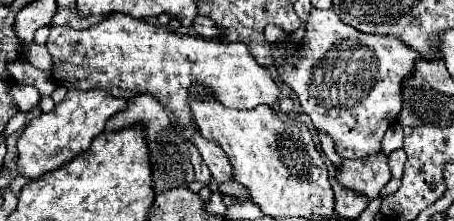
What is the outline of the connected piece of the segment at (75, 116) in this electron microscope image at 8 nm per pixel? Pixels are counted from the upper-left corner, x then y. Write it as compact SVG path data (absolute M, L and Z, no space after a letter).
M89 89L89 91L67 91L65 99L55 105L53 111L41 113L39 117L31 119L29 125L17 139L17 171L23 177L37 179L43 173L61 167L63 163L71 161L73 157L87 151L91 141L103 133L105 123L111 115L123 111L127 107L125 99L111 97L103 89Z

